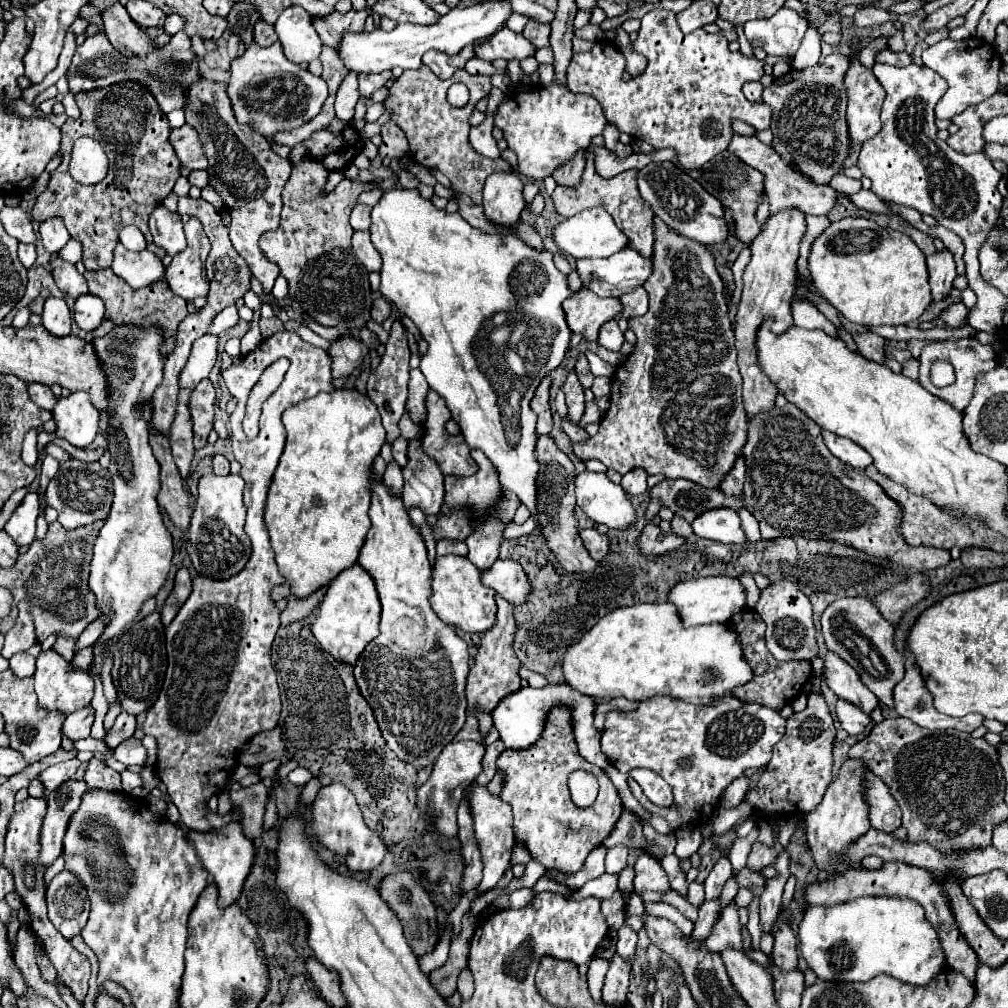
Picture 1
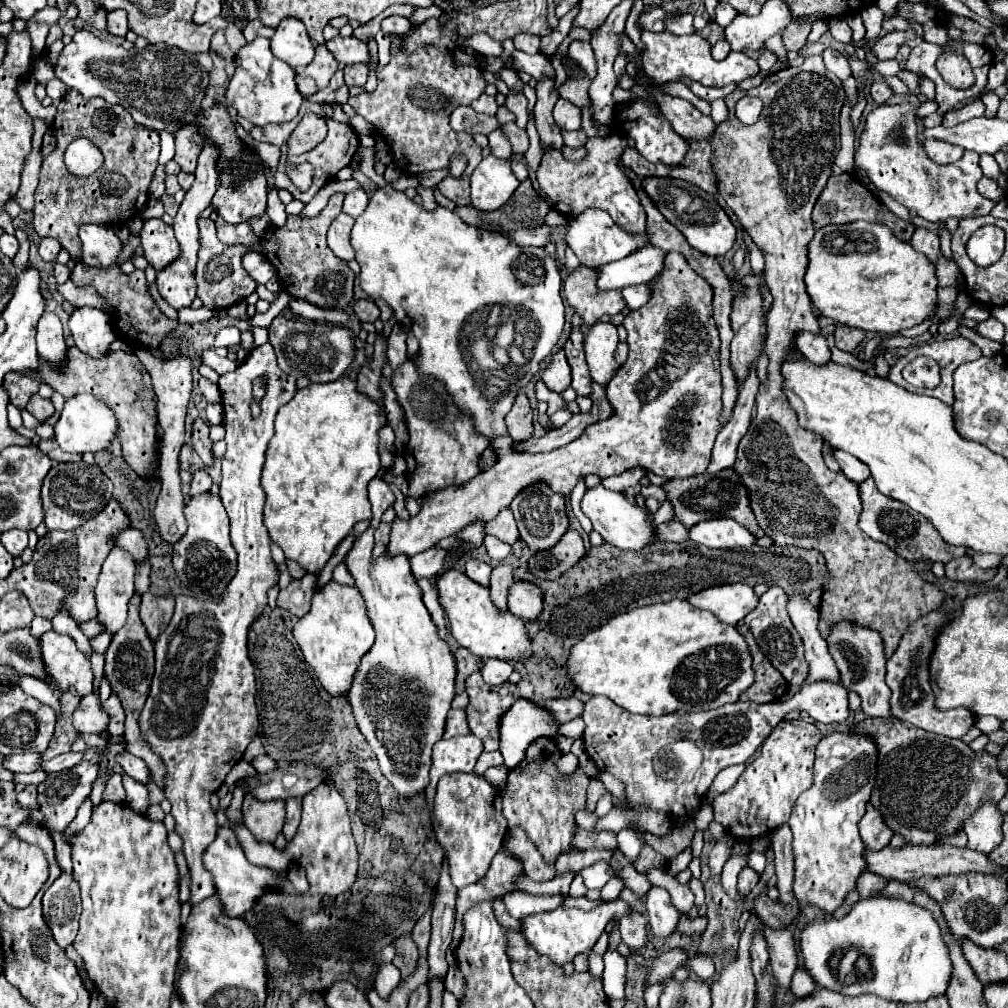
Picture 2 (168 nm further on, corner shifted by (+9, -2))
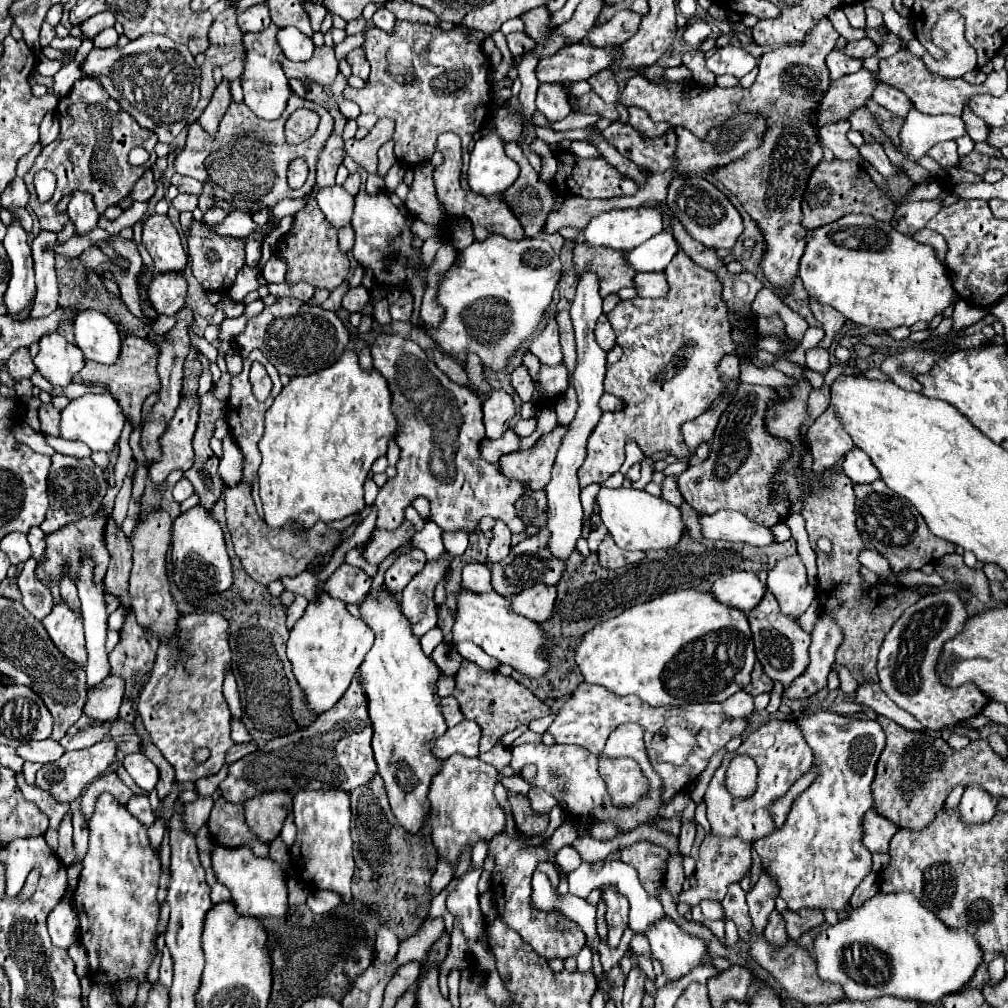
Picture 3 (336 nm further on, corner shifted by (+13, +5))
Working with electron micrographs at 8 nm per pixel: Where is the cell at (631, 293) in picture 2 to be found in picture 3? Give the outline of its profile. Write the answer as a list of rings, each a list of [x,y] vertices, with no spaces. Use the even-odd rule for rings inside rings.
[[[637,273],[635,289],[641,297],[659,299],[659,297],[667,295],[669,283],[667,283],[665,273]]]

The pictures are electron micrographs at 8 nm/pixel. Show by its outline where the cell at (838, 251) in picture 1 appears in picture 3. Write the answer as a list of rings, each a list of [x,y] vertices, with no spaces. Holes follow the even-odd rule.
[[[845,215],[835,223],[819,227],[811,233],[805,253],[799,265],[799,277],[809,295],[817,297],[819,303],[831,305],[845,315],[845,319],[857,325],[869,325],[875,329],[911,327],[917,321],[931,321],[949,305],[957,303],[957,293],[949,283],[945,265],[937,259],[935,249],[927,243],[919,243],[909,235],[891,229],[887,223],[877,223],[865,215]]]

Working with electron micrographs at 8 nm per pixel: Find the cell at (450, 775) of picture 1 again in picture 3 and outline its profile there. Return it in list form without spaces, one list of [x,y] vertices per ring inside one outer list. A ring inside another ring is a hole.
[[[463,719],[455,727],[449,727],[447,733],[437,739],[433,751],[441,761],[449,759],[453,753],[461,753],[465,757],[477,757],[479,739],[481,739],[481,727],[475,721]]]

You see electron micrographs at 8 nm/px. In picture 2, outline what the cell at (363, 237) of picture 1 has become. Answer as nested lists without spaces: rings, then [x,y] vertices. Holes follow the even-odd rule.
[[[339,214],[337,220],[333,220],[333,224],[329,226],[329,248],[335,252],[335,256],[339,256],[345,262],[355,260],[355,250],[351,246],[351,230],[353,230],[355,220],[349,218],[347,214]]]

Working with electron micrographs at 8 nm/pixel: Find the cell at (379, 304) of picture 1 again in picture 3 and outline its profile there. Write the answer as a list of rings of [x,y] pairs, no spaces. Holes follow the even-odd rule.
[[[365,287],[349,289],[349,291],[343,295],[343,307],[345,307],[349,313],[363,311],[363,307],[367,305],[367,301],[369,301],[369,293],[367,293]]]

